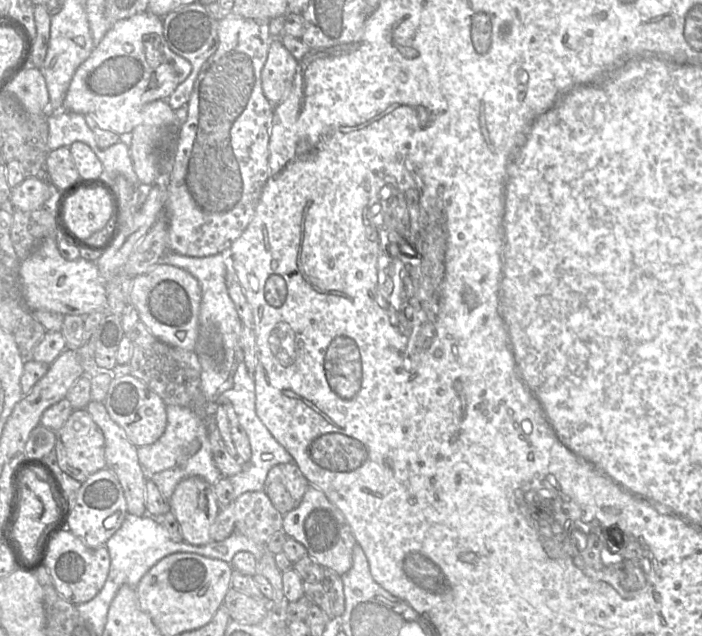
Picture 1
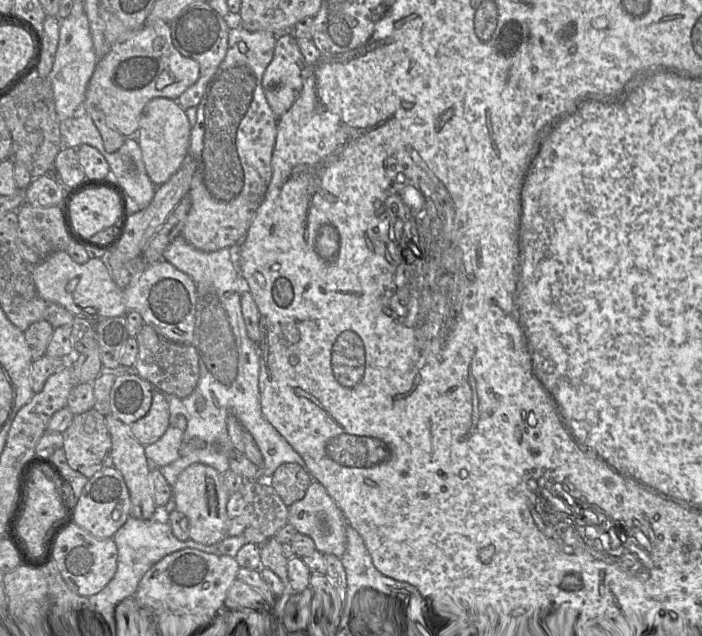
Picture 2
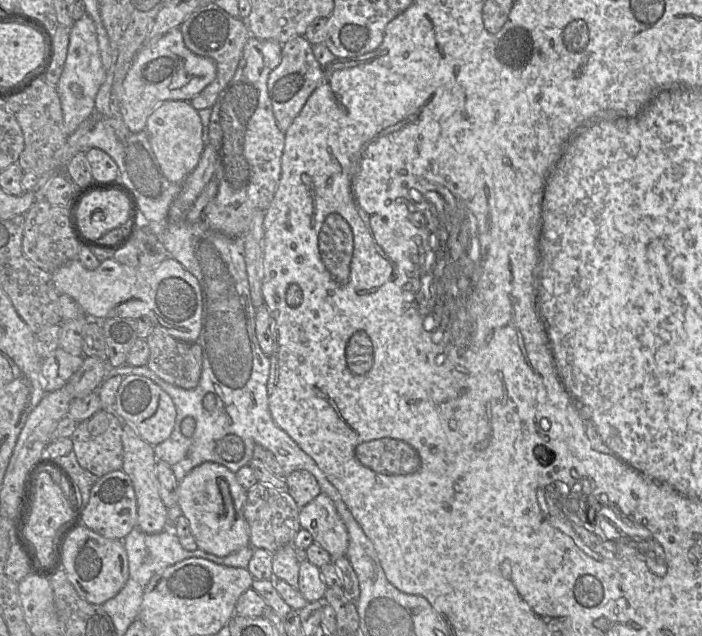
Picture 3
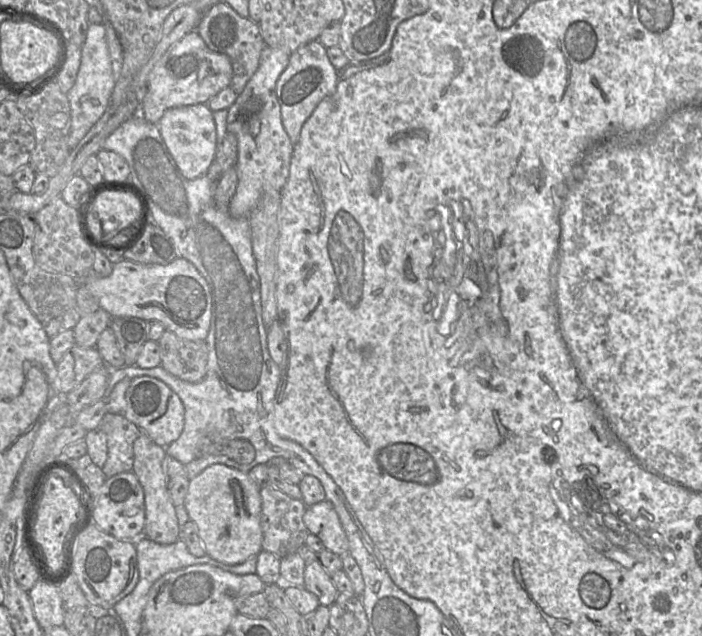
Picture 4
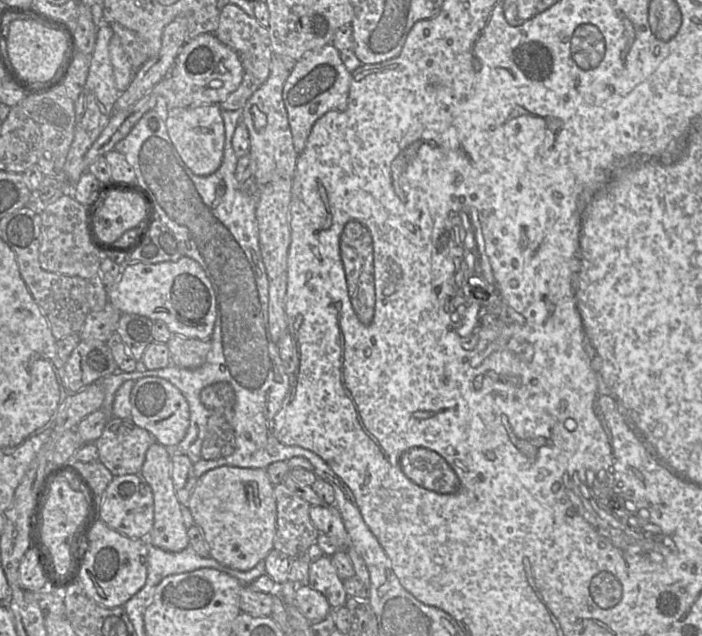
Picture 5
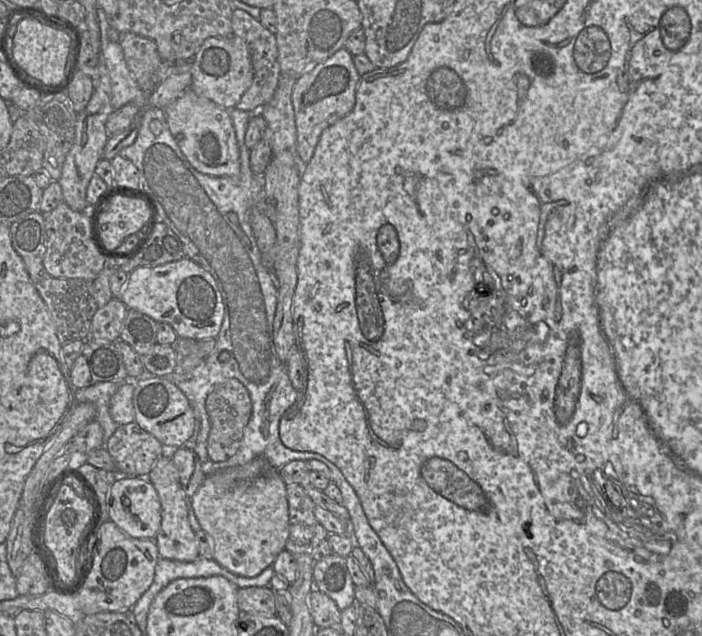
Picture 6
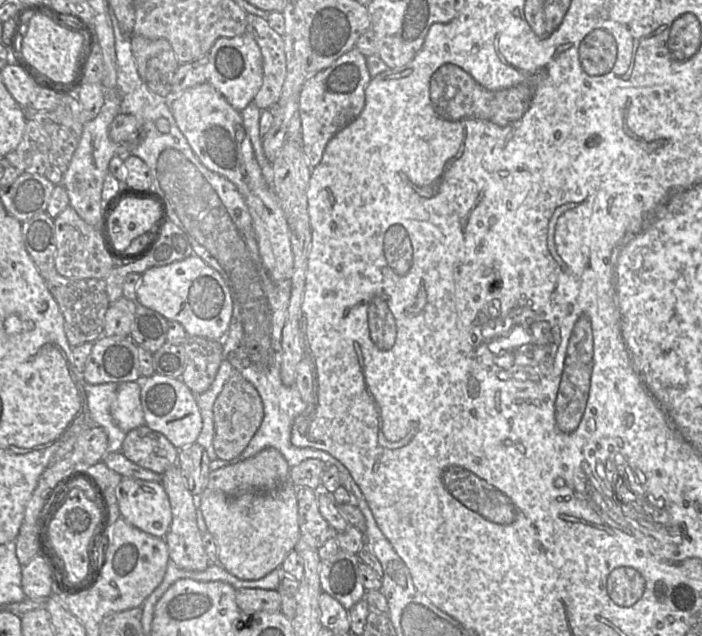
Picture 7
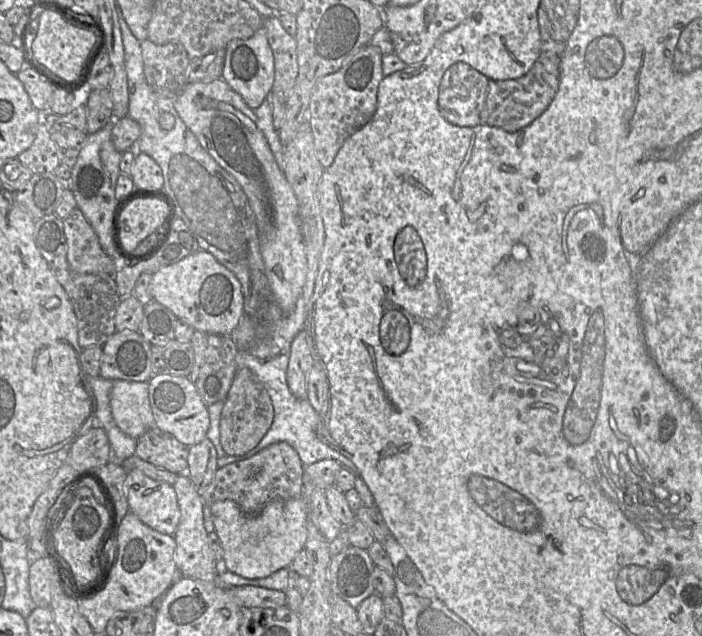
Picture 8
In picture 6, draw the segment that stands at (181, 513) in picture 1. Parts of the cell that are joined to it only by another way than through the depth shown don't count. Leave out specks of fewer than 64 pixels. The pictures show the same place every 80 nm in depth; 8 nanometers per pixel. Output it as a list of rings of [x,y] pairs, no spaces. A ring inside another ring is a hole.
[[[220,470],[207,475],[191,498],[201,528],[212,542],[213,560],[242,577],[255,577],[272,566],[289,537],[286,483],[277,470],[252,480],[236,480]]]

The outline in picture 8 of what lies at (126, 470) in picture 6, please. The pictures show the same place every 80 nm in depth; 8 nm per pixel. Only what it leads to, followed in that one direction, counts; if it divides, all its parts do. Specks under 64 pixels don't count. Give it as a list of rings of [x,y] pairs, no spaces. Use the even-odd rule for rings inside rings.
[[[152,428],[136,440],[134,455],[169,472],[188,477],[189,448],[171,434]]]

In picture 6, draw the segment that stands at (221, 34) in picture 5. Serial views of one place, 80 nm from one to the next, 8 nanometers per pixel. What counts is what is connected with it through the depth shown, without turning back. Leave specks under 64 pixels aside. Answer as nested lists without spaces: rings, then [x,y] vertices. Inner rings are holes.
[[[234,9],[232,14],[232,32],[241,38],[248,46],[253,66],[253,81],[236,105],[236,109],[253,113],[268,103],[275,94],[281,75],[278,61],[276,38],[264,25],[241,9]]]

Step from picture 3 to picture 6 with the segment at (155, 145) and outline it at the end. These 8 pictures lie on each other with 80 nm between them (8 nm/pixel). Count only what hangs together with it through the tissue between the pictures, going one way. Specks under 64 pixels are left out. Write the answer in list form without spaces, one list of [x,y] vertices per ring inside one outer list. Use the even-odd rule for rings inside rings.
[[[189,89],[169,103],[164,112],[178,146],[197,171],[211,176],[240,176],[240,147],[227,109]]]

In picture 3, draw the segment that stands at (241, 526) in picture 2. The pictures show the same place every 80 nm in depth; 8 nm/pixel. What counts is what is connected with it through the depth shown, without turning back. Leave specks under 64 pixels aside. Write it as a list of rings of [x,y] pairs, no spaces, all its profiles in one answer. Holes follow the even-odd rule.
[[[262,483],[253,485],[247,490],[247,500],[243,508],[243,515],[250,529],[249,546],[273,554],[284,546],[291,545],[301,529],[299,512],[299,506],[288,492]]]

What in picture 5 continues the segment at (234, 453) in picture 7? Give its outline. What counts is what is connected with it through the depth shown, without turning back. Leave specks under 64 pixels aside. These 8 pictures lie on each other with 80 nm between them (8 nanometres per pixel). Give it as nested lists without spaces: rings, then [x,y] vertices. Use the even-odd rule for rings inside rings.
[[[227,382],[204,388],[201,402],[210,412],[207,433],[201,448],[203,460],[217,460],[235,451],[236,437],[233,427],[236,395]]]

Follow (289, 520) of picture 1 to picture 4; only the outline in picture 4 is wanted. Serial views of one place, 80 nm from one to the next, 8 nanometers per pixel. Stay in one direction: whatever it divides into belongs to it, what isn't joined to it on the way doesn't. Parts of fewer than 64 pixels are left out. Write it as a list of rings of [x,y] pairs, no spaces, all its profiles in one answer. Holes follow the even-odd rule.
[[[326,499],[307,507],[303,521],[309,532],[316,535],[327,550],[337,555],[348,552],[347,535],[330,501]]]

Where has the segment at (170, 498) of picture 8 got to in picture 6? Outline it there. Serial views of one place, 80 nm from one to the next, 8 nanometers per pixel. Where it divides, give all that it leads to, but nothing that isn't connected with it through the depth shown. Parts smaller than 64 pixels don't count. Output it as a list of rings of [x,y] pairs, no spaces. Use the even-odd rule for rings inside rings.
[[[148,476],[119,477],[108,494],[108,518],[122,531],[136,539],[155,539],[162,520],[158,493]]]

